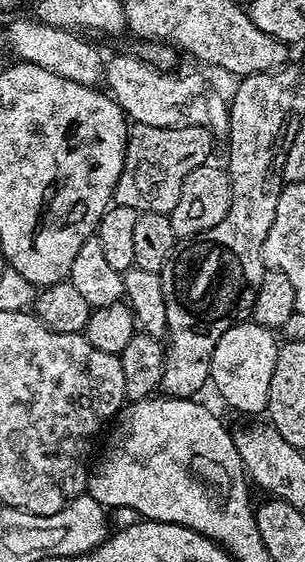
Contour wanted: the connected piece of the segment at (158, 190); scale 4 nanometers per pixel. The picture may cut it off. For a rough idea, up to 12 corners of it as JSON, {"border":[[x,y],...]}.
{"border":[[130,123],[113,200],[173,212],[210,129]]}

